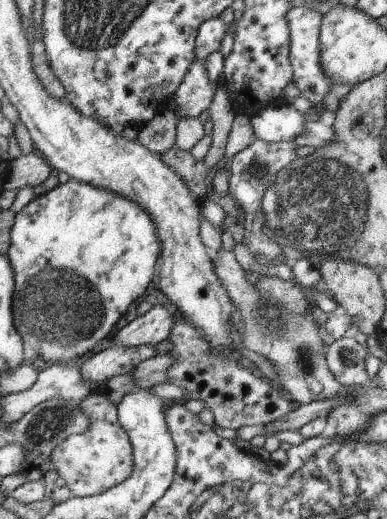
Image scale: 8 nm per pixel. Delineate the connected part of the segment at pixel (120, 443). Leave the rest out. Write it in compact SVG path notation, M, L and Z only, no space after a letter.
M103 390L93 392L81 400L79 412L89 418L87 430L81 434L69 435L51 451L51 464L63 478L73 497L101 494L116 487L132 475L135 467L135 453L129 444L129 435L118 420L117 405Z

